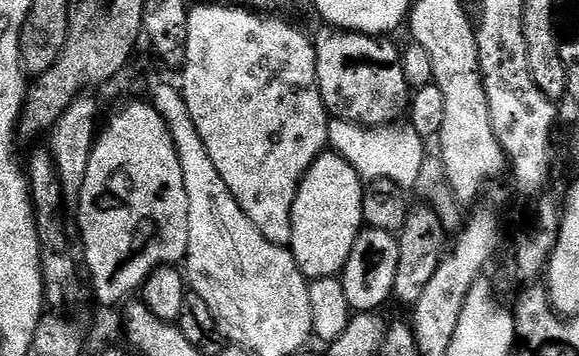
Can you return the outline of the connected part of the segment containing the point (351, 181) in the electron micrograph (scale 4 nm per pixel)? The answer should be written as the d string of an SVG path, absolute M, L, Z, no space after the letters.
M325 151L309 167L297 191L297 199L293 203L293 235L289 246L295 256L297 267L304 277L316 281L322 277L339 277L345 263L349 259L349 251L353 251L353 243L365 228L363 220L363 194L365 182L353 171L353 167L339 153Z

